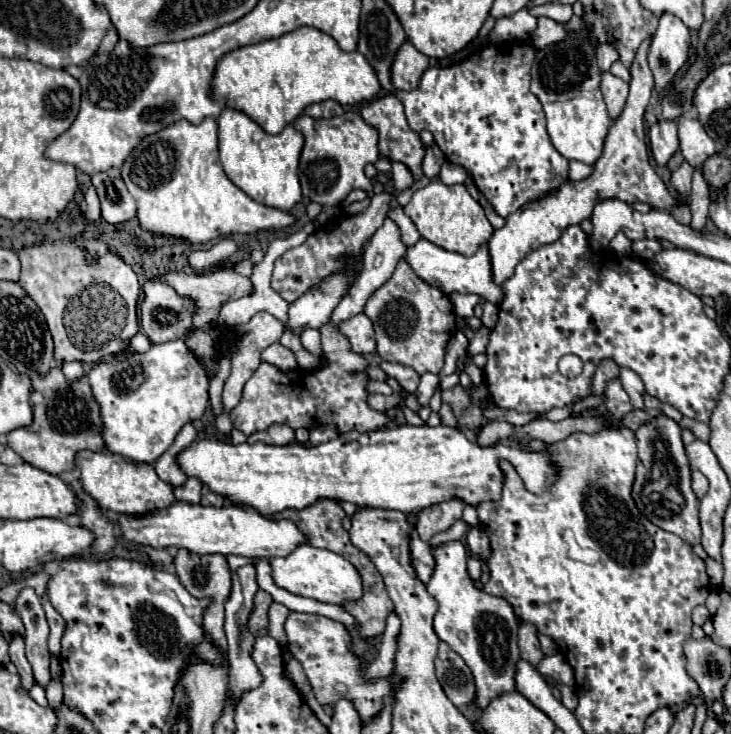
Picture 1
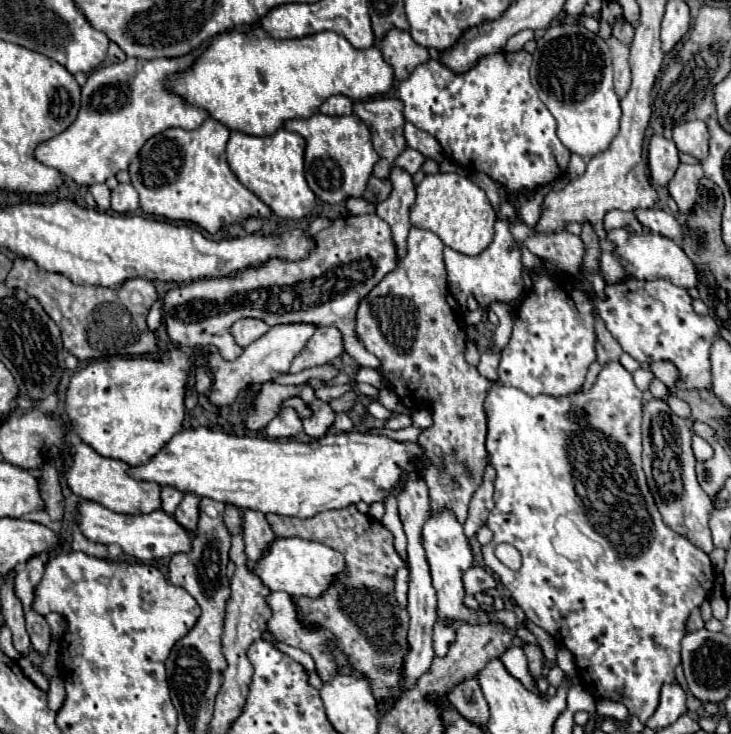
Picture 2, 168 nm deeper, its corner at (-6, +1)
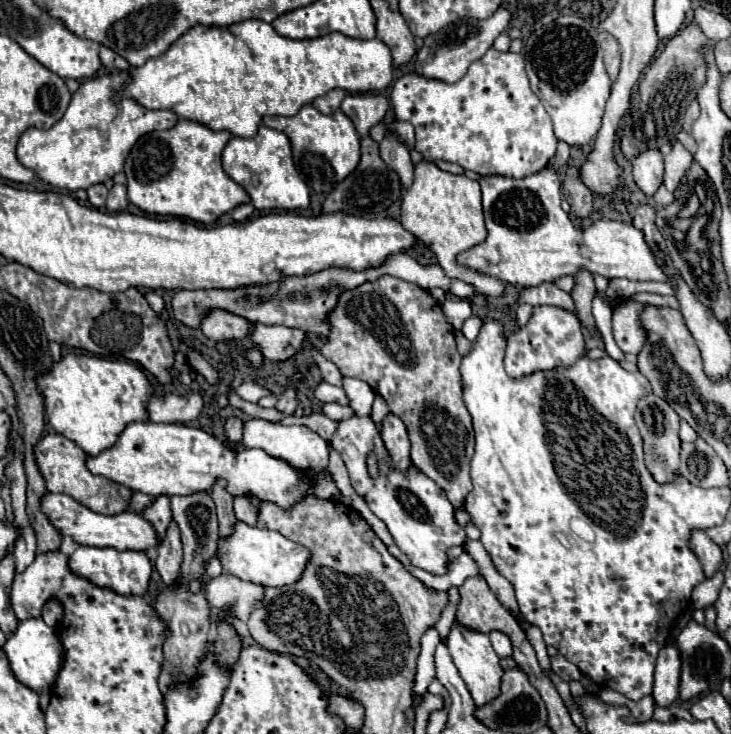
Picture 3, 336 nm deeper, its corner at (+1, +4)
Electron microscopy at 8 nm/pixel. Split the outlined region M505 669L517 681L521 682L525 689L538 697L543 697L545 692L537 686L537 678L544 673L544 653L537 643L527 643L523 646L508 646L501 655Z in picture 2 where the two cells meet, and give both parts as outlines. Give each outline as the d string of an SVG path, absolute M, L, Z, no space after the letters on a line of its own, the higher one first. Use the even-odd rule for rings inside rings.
M537 643L523 644L522 647L529 662L529 672L535 677L535 680L537 680L545 671L544 653Z
M508 646L501 655L500 661L503 662L508 673L521 682L525 689L538 697L545 695L545 692L537 686L535 677L529 672L529 662L522 646Z

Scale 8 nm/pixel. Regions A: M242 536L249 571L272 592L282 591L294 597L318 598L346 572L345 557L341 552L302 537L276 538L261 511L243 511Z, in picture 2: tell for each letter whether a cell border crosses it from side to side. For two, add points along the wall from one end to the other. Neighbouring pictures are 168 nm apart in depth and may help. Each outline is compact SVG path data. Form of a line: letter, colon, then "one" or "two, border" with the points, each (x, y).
A: two, border (275, 537), (266, 547), (266, 551), (257, 560), (253, 567), (254, 571)

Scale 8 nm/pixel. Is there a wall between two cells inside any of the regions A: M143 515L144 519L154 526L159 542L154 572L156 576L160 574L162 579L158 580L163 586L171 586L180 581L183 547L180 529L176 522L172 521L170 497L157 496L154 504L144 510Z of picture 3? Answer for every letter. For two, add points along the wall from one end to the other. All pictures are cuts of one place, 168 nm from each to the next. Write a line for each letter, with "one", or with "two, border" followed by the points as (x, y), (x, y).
A: two, border (173, 521), (165, 529), (161, 543)

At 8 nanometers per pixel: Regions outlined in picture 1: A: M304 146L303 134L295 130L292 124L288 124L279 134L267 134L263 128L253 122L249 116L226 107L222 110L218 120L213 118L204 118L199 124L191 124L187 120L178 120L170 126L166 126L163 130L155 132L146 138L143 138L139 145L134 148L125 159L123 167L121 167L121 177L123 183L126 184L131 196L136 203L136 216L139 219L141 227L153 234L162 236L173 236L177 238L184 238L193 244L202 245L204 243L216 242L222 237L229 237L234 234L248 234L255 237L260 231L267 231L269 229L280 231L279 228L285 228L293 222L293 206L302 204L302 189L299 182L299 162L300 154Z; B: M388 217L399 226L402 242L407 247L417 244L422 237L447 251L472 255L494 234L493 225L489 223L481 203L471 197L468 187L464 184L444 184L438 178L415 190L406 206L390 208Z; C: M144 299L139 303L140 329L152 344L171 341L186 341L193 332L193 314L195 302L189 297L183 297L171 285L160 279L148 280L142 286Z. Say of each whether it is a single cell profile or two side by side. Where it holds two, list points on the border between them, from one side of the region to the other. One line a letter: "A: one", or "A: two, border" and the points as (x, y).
A: two, border (216, 120), (218, 158), (224, 173), (240, 189), (256, 201), (292, 212)
B: two, border (402, 207), (402, 211), (411, 220), (421, 236)
C: one

